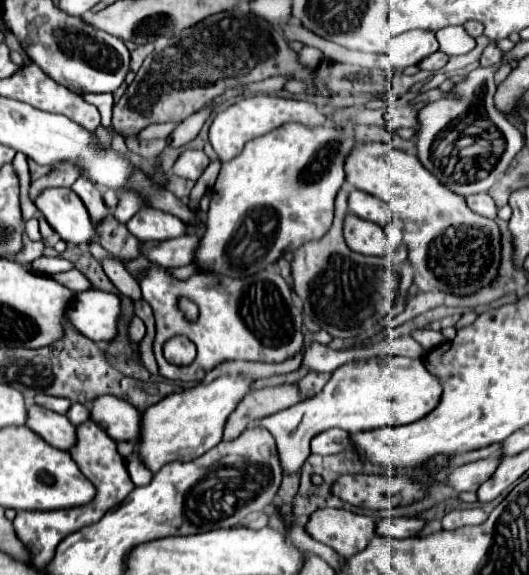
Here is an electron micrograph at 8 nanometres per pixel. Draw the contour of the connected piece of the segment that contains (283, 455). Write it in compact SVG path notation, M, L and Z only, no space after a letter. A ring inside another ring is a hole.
M376 357L352 361L338 367L326 387L314 397L296 403L284 411L258 419L256 425L268 429L280 451L280 465L284 475L294 475L304 465L310 455L310 439L326 429L340 427L348 433L358 433L366 429L406 425L428 415L440 399L440 383L430 375L420 359L410 357Z

